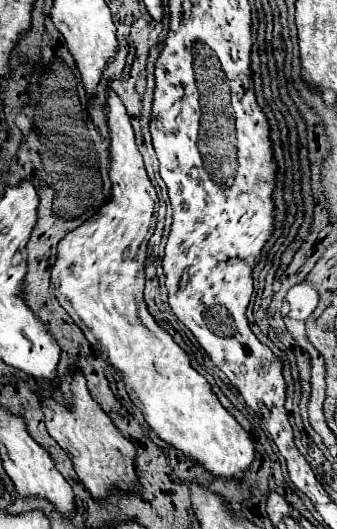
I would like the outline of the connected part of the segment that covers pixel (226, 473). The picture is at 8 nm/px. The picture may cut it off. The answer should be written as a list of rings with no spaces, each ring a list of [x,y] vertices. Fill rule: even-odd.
[[[107,88],[107,126],[109,126],[109,178],[111,178],[111,200],[103,204],[89,220],[85,220],[79,228],[69,232],[57,244],[57,260],[51,272],[51,294],[59,300],[59,304],[67,310],[73,322],[83,330],[85,338],[99,348],[105,360],[119,372],[125,390],[135,406],[143,412],[147,424],[153,432],[169,446],[185,454],[189,460],[197,462],[215,478],[227,480],[243,480],[245,472],[251,468],[255,460],[255,444],[251,436],[237,424],[237,420],[219,404],[213,394],[209,382],[197,374],[185,350],[181,350],[175,340],[153,320],[145,302],[143,302],[143,286],[145,286],[145,252],[147,242],[155,230],[157,222],[157,194],[145,172],[143,156],[135,146],[133,128],[129,116],[125,112],[119,96]]]

